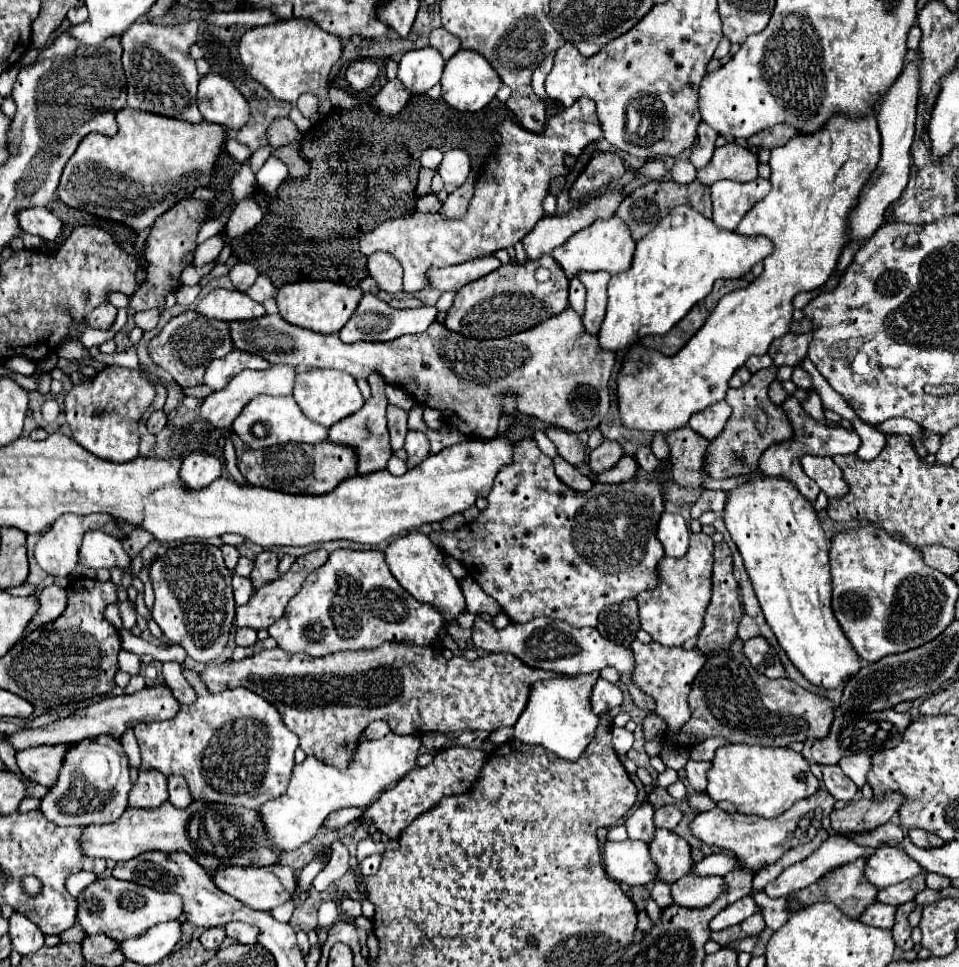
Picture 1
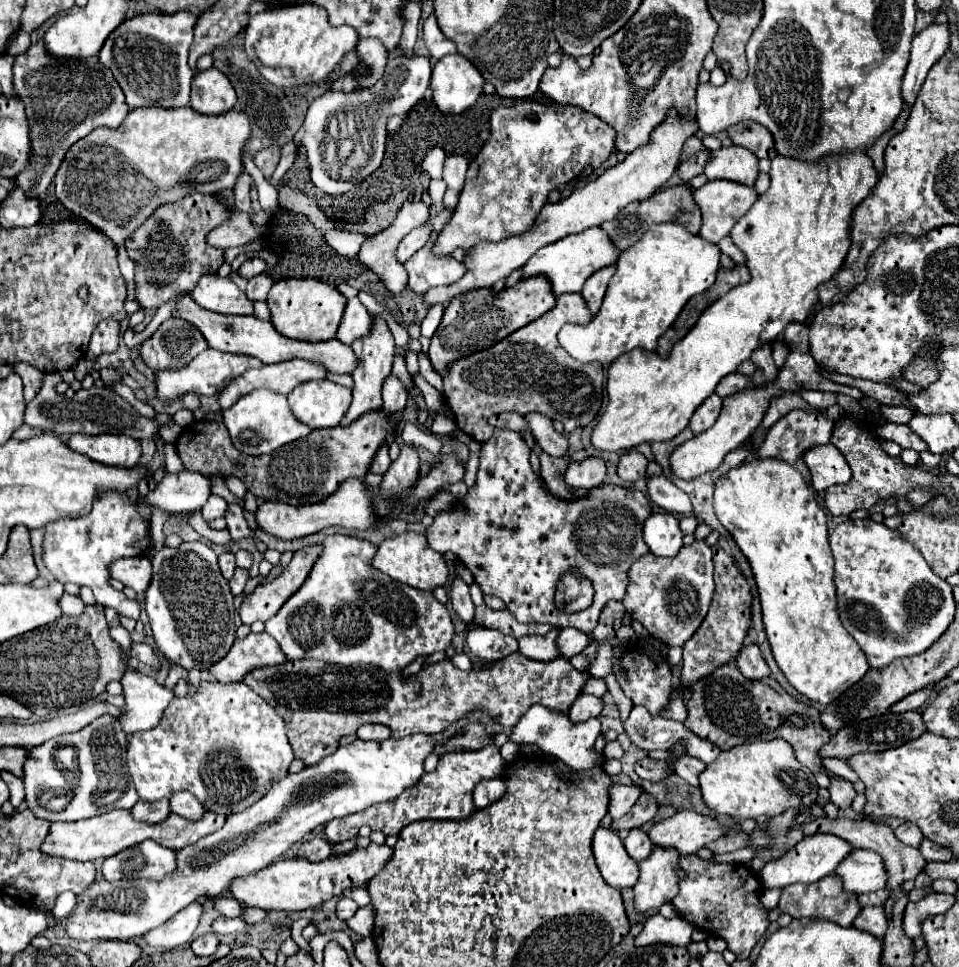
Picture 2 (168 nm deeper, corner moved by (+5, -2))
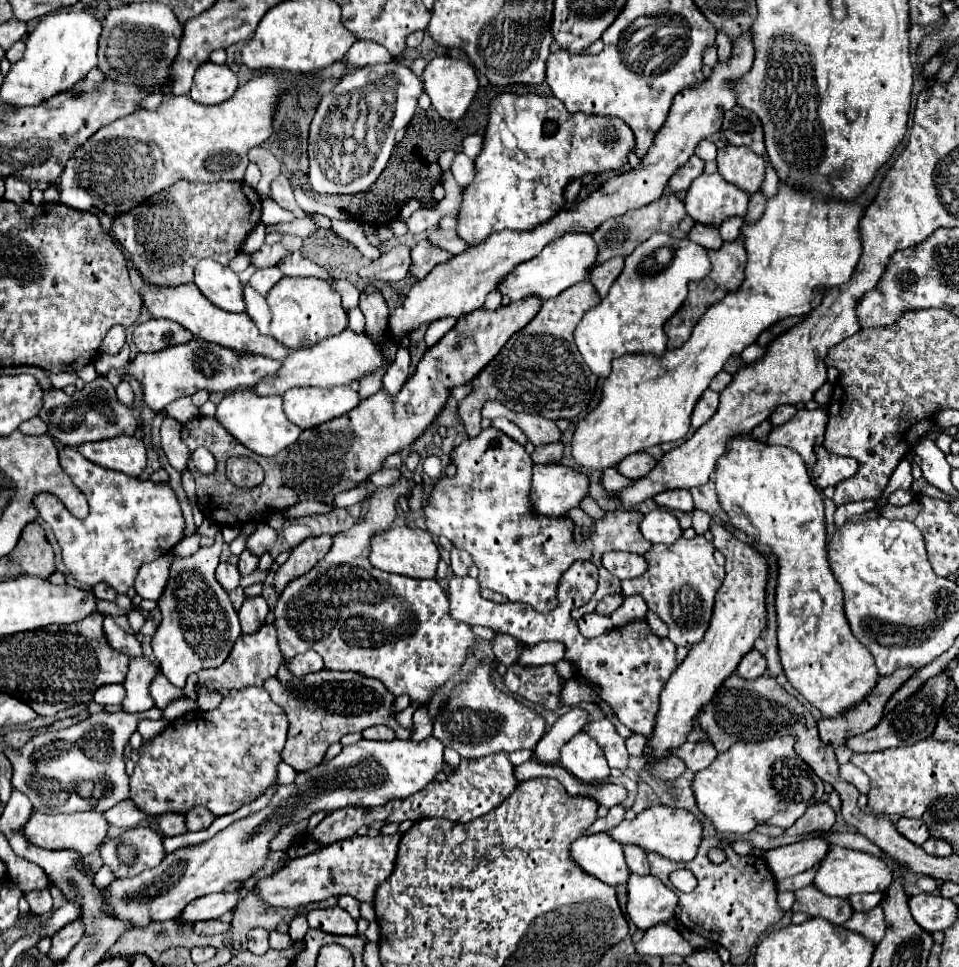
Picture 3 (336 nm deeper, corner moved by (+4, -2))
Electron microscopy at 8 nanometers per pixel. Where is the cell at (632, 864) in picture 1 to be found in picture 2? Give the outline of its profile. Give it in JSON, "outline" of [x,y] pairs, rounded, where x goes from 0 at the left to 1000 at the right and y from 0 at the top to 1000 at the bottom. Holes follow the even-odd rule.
{"outline":[[[623,856],[618,865],[618,883],[629,910],[643,918],[658,918],[666,908],[666,893],[654,883],[648,867],[633,858]]]}

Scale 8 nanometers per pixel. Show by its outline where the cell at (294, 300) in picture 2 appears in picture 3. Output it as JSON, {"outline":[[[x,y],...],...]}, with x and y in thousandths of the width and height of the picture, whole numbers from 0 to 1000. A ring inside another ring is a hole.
{"outline":[[[296,285],[277,306],[284,335],[282,345],[296,356],[298,360],[313,362],[317,358],[327,358],[334,352],[340,352],[348,345],[355,345],[363,337],[361,321],[355,314],[355,304],[348,302],[338,290],[334,287],[300,287]]]}

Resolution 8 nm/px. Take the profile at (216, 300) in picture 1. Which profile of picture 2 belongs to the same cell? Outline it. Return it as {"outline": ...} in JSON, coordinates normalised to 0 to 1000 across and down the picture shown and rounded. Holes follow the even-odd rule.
{"outline":[[[214,283],[199,308],[214,321],[226,325],[264,325],[264,312],[255,308],[241,287],[228,287],[224,283]]]}

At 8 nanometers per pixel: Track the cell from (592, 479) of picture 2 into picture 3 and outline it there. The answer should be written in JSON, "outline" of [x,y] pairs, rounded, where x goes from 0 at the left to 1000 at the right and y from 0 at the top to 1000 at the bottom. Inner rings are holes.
{"outline":[[[557,480],[553,525],[557,532],[586,536],[613,511],[613,494],[584,480]]]}

